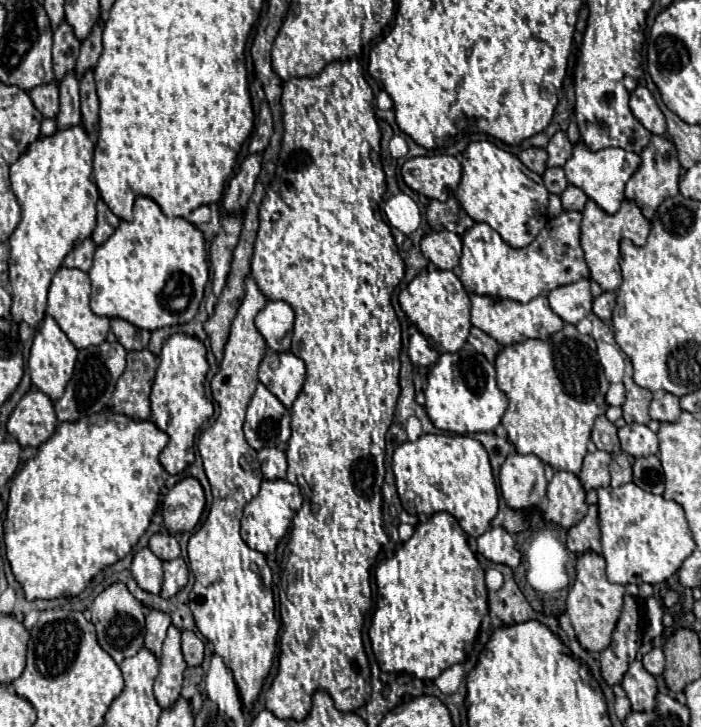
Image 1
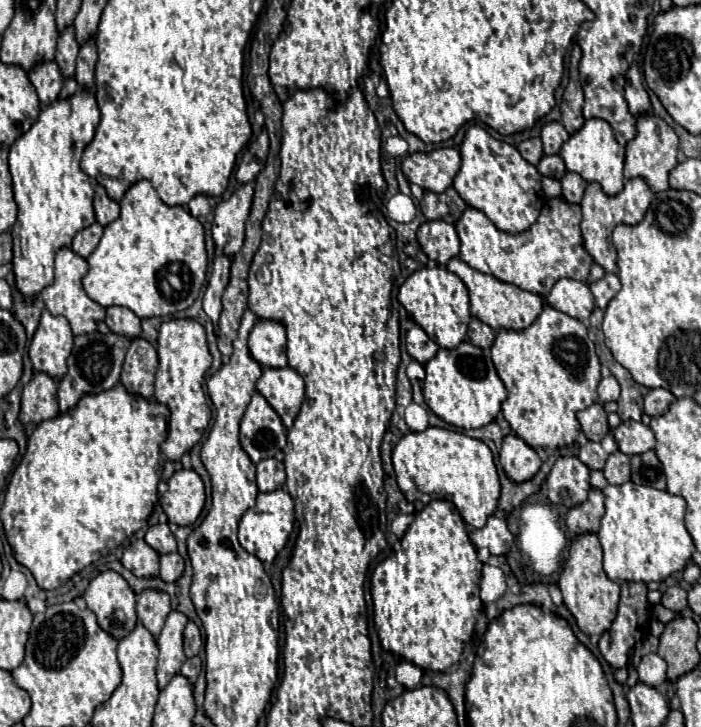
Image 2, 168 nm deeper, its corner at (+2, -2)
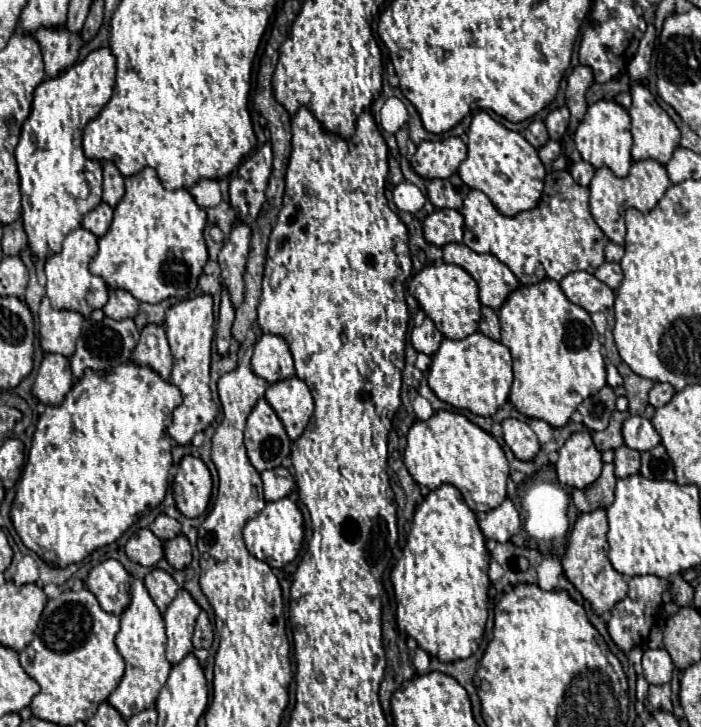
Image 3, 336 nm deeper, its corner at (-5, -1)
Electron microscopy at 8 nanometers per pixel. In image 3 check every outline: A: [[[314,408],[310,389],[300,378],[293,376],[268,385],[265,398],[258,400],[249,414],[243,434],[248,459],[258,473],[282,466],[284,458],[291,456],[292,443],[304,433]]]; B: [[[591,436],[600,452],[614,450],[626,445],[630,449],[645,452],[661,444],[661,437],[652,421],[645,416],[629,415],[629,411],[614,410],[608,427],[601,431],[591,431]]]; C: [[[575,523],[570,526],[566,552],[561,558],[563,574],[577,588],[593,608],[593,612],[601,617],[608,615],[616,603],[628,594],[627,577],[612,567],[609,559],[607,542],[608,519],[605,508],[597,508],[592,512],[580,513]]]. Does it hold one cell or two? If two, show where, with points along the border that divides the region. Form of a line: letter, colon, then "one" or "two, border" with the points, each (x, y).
A: two, border (265, 398), (281, 422), (285, 433), (292, 441)
B: two, border (629, 415), (621, 423), (621, 435), (625, 444)
C: one

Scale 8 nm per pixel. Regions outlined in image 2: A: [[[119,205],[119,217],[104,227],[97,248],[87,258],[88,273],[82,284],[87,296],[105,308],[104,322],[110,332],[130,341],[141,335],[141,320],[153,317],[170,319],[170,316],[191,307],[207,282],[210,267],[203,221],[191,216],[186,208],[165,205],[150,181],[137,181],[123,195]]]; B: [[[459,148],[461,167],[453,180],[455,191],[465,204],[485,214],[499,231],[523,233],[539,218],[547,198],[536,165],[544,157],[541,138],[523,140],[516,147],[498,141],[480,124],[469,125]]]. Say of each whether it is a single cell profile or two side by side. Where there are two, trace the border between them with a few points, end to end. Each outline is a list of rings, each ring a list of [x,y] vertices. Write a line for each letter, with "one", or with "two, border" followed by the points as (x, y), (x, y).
A: two, border (105, 309), (114, 305), (125, 306), (140, 320)
B: two, border (516, 147), (516, 150), (535, 166)

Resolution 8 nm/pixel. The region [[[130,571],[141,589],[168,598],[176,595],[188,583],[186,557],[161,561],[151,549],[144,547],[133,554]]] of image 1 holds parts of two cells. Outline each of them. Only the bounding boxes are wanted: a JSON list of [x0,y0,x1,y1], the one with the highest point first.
[[130,546,164,594],[161,556,189,598]]

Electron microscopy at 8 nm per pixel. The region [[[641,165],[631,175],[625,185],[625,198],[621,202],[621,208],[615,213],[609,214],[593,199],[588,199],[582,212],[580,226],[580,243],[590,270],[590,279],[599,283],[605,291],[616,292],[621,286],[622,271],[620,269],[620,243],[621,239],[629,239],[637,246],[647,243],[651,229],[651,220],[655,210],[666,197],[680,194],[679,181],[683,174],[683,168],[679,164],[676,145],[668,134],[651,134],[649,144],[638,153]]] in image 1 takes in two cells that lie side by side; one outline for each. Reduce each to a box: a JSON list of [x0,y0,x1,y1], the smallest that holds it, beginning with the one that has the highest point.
[[624,134,683,221],[580,198,651,292]]

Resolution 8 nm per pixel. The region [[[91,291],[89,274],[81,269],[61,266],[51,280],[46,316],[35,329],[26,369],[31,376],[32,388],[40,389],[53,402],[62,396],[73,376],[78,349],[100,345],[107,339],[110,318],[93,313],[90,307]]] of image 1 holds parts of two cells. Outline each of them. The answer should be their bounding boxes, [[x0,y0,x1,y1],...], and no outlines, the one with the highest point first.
[[46,266,110,349],[26,315,78,402]]

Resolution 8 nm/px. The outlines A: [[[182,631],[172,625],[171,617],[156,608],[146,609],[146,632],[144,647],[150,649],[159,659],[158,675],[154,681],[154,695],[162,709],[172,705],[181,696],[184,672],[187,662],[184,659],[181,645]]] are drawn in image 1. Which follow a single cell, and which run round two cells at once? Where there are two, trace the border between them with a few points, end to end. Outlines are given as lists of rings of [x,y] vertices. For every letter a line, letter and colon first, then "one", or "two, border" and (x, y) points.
A: two, border (171, 623), (166, 630), (158, 658)

